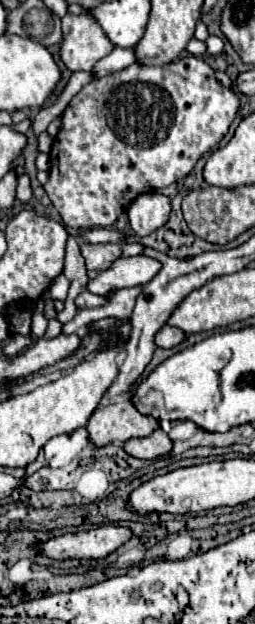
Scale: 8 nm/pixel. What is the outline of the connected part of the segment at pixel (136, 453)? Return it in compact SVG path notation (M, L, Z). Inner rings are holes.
M158 427L152 435L142 439L128 439L124 443L124 451L136 459L156 459L172 451L170 437Z

